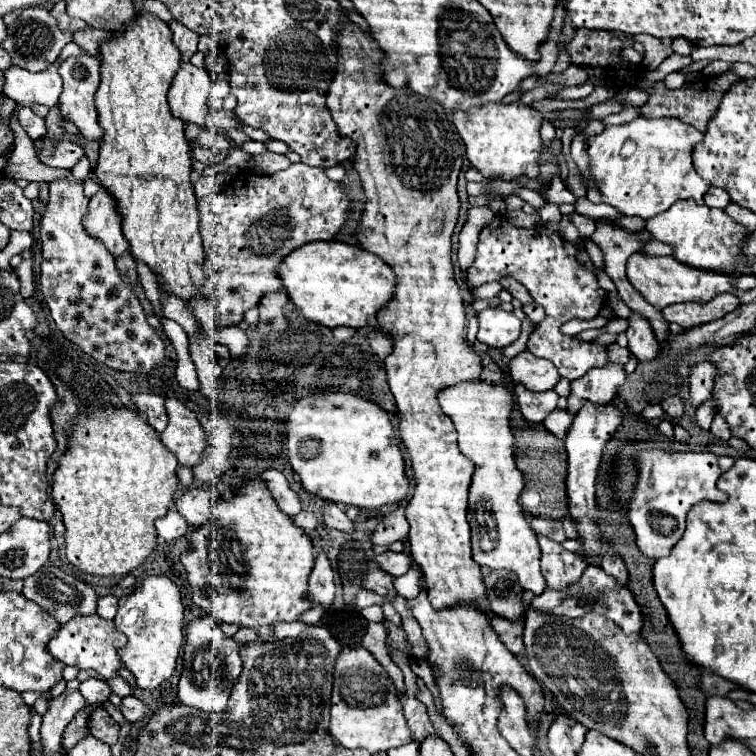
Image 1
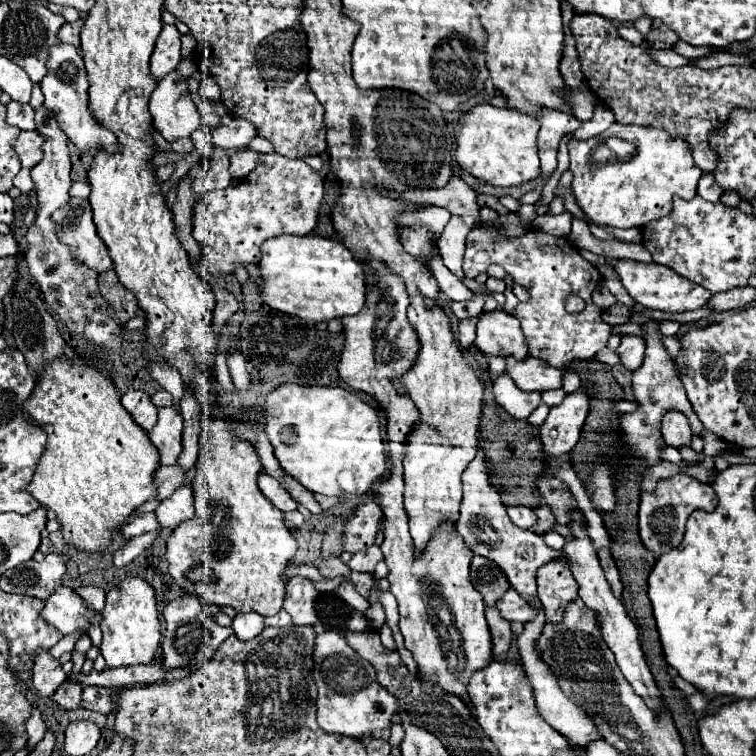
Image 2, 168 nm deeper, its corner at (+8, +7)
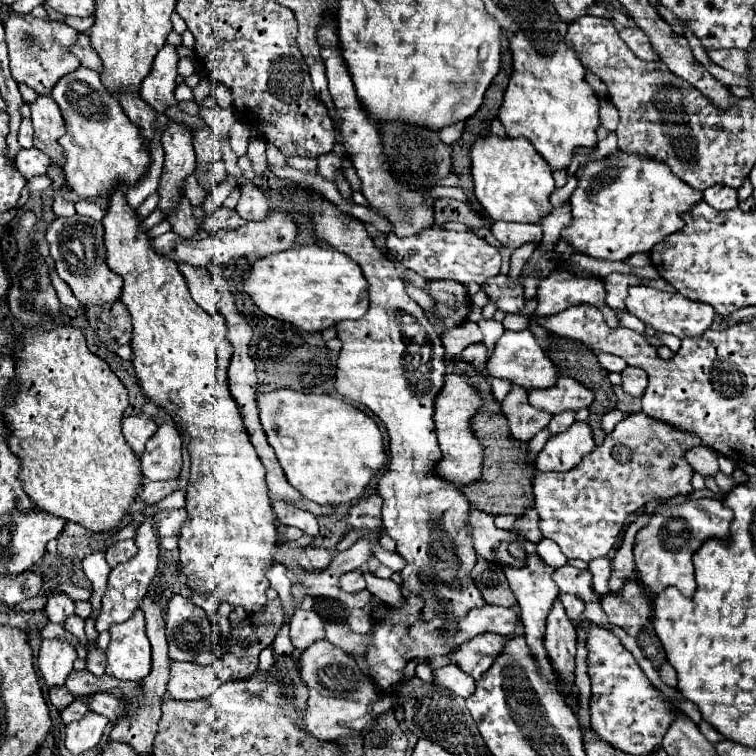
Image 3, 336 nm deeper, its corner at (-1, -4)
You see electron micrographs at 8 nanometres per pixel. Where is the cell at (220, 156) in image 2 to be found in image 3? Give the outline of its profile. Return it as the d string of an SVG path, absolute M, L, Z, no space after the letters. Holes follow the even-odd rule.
M219 207L215 209L215 213L211 213L203 227L209 231L209 235L215 235L219 229L227 227L227 229L235 229L235 227L241 227L245 223L245 219L239 217L239 213L235 209L229 209L229 207Z

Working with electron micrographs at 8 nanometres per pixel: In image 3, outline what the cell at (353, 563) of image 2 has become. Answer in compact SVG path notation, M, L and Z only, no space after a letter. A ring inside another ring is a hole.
M355 569L355 571L349 571L347 575L343 575L341 577L341 589L343 591L347 591L347 593L355 593L355 591L361 591L361 589L365 589L365 577L363 577L365 573L361 571L361 569Z

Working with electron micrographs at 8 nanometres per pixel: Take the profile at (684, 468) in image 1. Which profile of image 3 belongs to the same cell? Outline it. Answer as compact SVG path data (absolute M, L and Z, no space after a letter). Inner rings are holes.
M709 497L697 501L685 501L677 507L659 505L651 521L635 537L633 555L635 555L639 579L647 585L651 593L659 593L667 585L673 585L683 595L693 595L695 579L693 579L691 555L703 545L703 541L711 537L725 539L729 535L731 519L733 519L733 511L723 507L719 499L709 499Z

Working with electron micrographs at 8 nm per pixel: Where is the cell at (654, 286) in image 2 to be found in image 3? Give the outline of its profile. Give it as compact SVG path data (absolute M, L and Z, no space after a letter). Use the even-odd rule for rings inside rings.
M645 285L629 287L629 297L625 299L625 309L629 313L633 313L635 317L639 317L645 325L651 325L655 331L671 333L671 335L677 335L679 339L701 335L705 329L709 329L709 325L715 317L715 309L711 305L687 299L687 297L679 295L679 291L665 293L665 291L659 291L653 287L645 287Z

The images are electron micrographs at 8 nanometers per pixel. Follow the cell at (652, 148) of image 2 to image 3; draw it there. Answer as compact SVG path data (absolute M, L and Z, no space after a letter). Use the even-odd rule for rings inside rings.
M617 151L613 155L589 161L579 167L577 189L571 195L573 223L569 229L561 233L561 237L567 239L577 251L583 251L591 257L599 257L607 261L623 261L631 253L649 251L655 243L663 241L667 235L683 229L681 213L691 209L691 205L699 203L701 199L703 193L695 191L693 187L687 187L687 183L683 183L675 173L671 173L671 169L667 169L667 163L659 159L651 159L649 155Z

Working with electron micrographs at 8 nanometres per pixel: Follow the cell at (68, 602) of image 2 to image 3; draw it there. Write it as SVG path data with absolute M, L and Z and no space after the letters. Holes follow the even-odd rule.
M59 593L59 595L49 597L45 611L47 611L47 615L49 615L49 621L51 621L51 623L63 625L63 623L67 621L67 617L75 615L75 603L73 603L67 595Z

